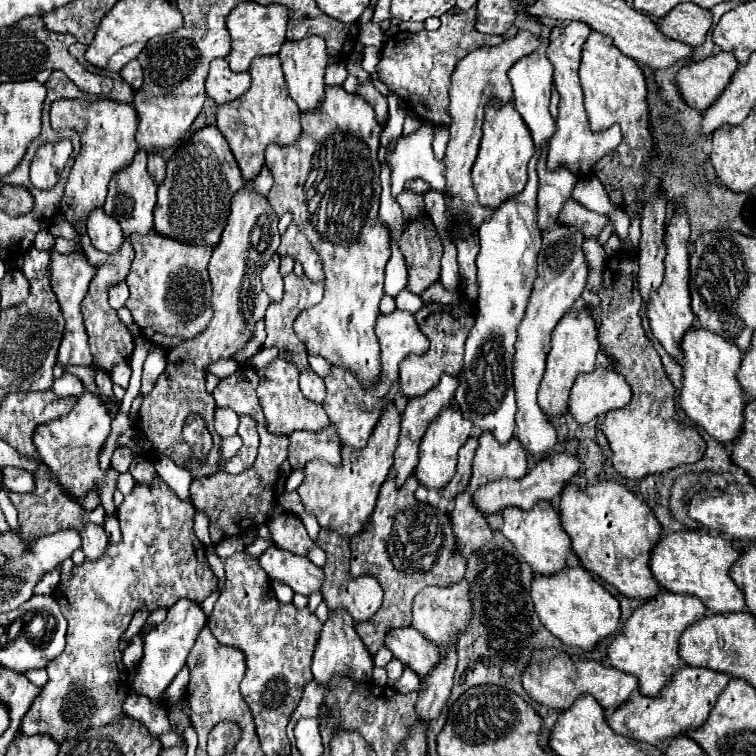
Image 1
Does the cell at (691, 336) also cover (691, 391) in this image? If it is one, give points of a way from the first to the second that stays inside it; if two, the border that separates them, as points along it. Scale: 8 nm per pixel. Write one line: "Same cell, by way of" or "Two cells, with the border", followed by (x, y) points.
Same cell, by way of (694, 363)

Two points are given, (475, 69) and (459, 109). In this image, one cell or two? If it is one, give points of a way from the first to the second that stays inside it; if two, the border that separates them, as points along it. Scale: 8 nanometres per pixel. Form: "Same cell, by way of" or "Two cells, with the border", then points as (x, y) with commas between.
Same cell, by way of (462, 86)

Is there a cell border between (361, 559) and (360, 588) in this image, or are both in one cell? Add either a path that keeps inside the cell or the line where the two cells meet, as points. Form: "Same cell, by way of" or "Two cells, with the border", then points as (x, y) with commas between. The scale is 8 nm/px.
Two cells, with the border (350, 537), (350, 574), (355, 579), (373, 576), (380, 583), (383, 590), (383, 602), (378, 612), (367, 622), (355, 623)

